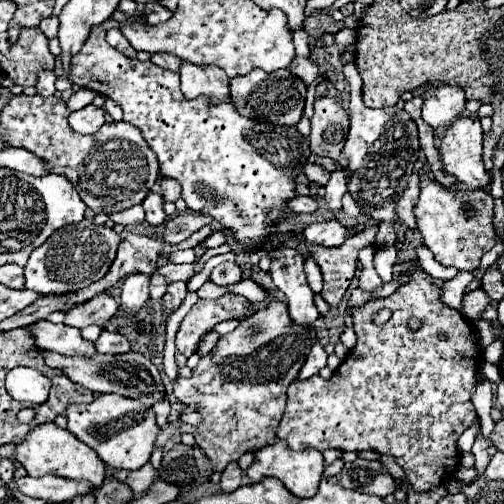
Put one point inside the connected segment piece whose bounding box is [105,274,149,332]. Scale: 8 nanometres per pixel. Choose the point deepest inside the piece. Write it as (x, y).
(135, 291)

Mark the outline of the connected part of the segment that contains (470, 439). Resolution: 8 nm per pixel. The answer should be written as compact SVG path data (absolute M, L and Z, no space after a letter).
M473 420L473 424L471 424L471 426L459 436L459 440L457 440L459 450L463 450L463 452L471 452L471 446L473 446L473 442L475 442L477 430L479 430L479 420Z

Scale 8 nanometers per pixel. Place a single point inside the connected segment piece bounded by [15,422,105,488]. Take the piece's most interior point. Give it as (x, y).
(48, 449)

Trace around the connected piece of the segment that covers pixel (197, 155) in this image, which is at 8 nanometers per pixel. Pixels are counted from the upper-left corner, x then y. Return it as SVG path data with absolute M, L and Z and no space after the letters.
M93 28L79 54L71 58L71 82L115 100L123 110L123 120L137 126L151 150L157 154L159 174L181 184L181 198L187 202L187 208L219 220L227 230L235 232L237 242L241 242L247 252L261 246L271 232L271 224L287 212L283 202L295 196L295 178L303 172L303 164L311 154L309 140L305 140L297 128L259 124L239 116L231 98L223 100L223 104L217 104L215 108L203 104L203 100L185 100L177 72L167 72L153 62L123 56L105 42L103 28Z

